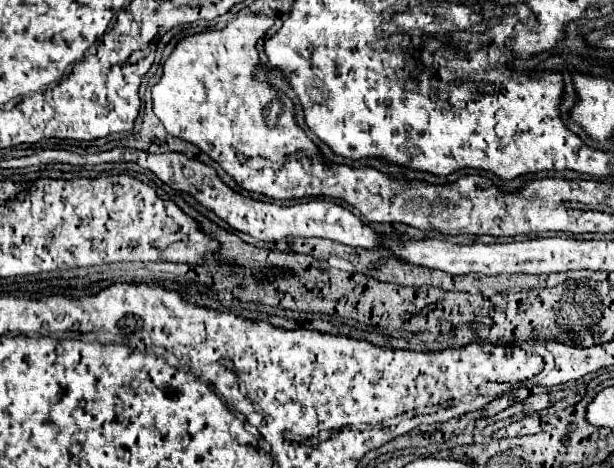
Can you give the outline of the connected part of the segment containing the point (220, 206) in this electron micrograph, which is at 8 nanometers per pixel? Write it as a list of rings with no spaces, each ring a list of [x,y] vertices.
[[[116,147],[106,152],[93,154],[78,154],[64,150],[64,160],[66,164],[74,164],[75,166],[99,165],[102,163],[113,162],[136,162],[148,170],[152,170],[164,184],[168,184],[174,190],[180,192],[188,192],[192,194],[204,208],[214,210],[222,220],[226,220],[232,228],[246,232],[250,236],[254,236],[256,240],[262,242],[276,242],[280,238],[286,236],[304,236],[304,238],[328,238],[346,246],[354,246],[354,248],[374,248],[378,244],[378,234],[368,228],[366,224],[360,222],[360,218],[356,218],[350,210],[328,202],[328,200],[312,200],[312,202],[304,202],[304,204],[296,204],[296,206],[288,206],[282,208],[278,204],[270,204],[270,202],[262,202],[262,200],[254,200],[254,198],[246,198],[240,192],[232,190],[230,186],[226,186],[222,182],[222,178],[216,174],[216,170],[204,162],[192,160],[186,154],[180,152],[164,152],[164,154],[150,154],[144,150],[136,150],[136,148]]]

